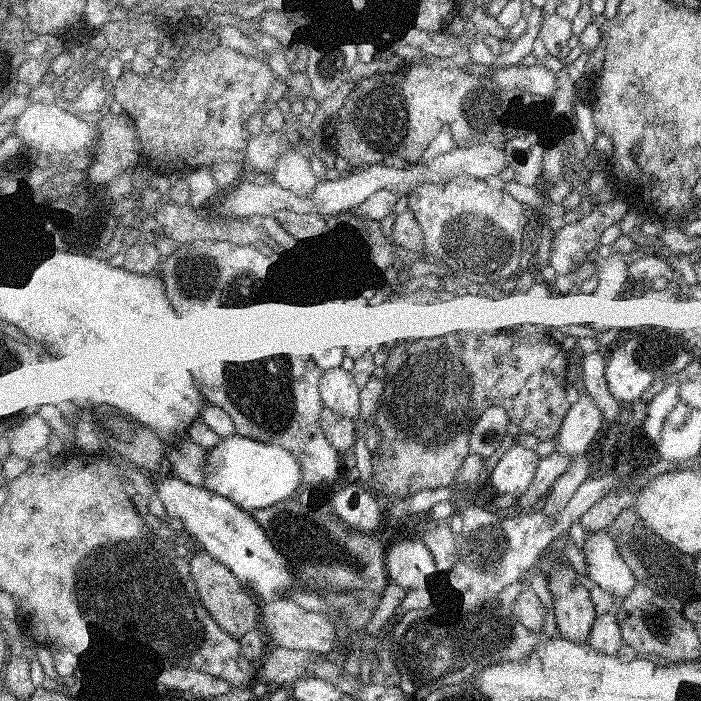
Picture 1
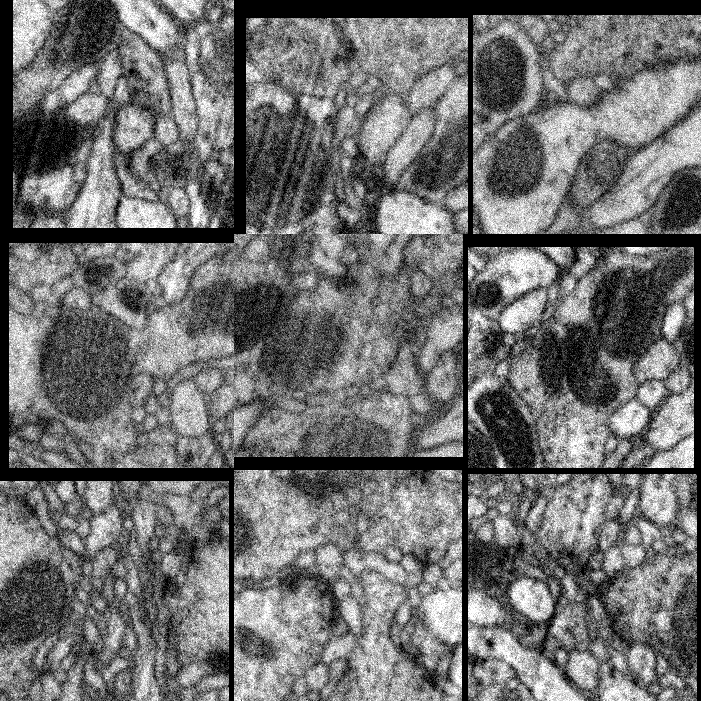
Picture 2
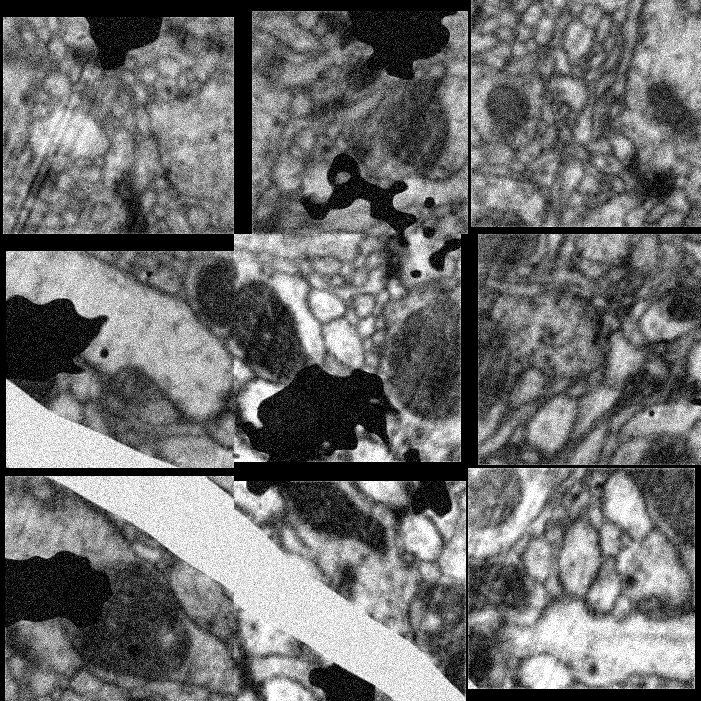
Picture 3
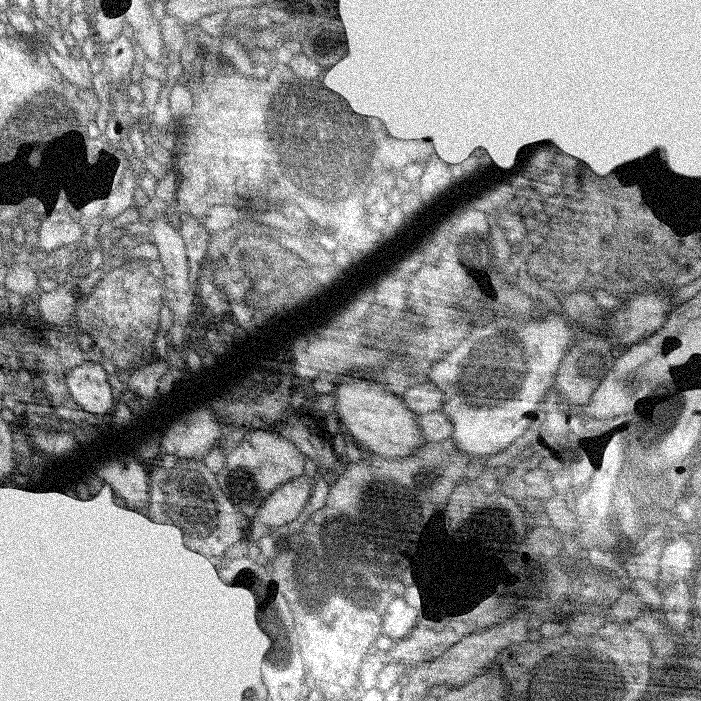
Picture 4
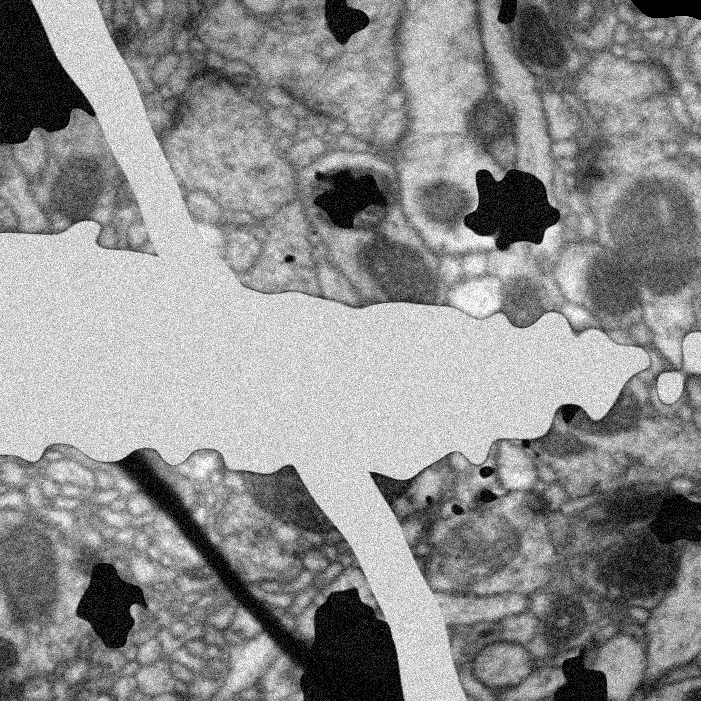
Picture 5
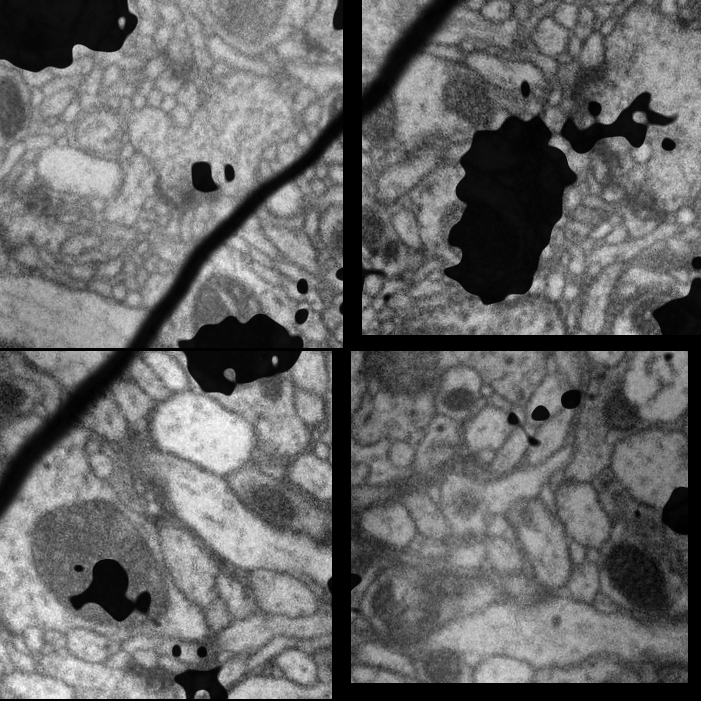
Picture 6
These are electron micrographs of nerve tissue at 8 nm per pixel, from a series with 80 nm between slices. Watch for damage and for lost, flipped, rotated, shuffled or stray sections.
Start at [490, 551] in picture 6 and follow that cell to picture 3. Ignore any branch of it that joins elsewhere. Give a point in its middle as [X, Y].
[539, 558]

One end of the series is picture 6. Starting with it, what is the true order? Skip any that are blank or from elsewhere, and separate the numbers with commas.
6, 1, 3, 5, 2, 4

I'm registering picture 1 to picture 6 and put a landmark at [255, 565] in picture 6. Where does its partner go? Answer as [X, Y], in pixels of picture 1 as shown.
[285, 602]

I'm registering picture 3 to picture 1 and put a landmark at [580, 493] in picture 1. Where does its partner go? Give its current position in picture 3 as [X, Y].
[618, 430]

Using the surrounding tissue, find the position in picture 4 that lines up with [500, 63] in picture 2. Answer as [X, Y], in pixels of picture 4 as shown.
[478, 258]

